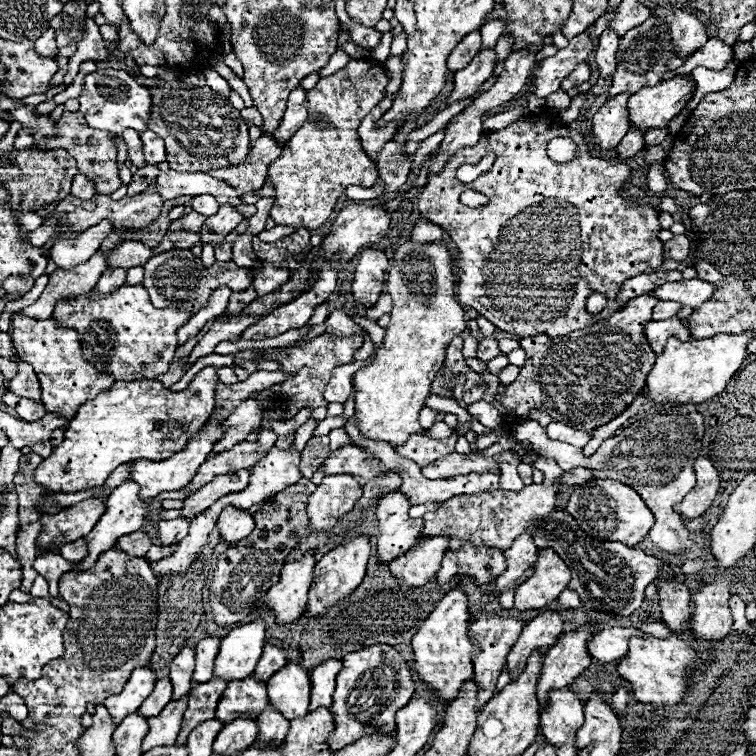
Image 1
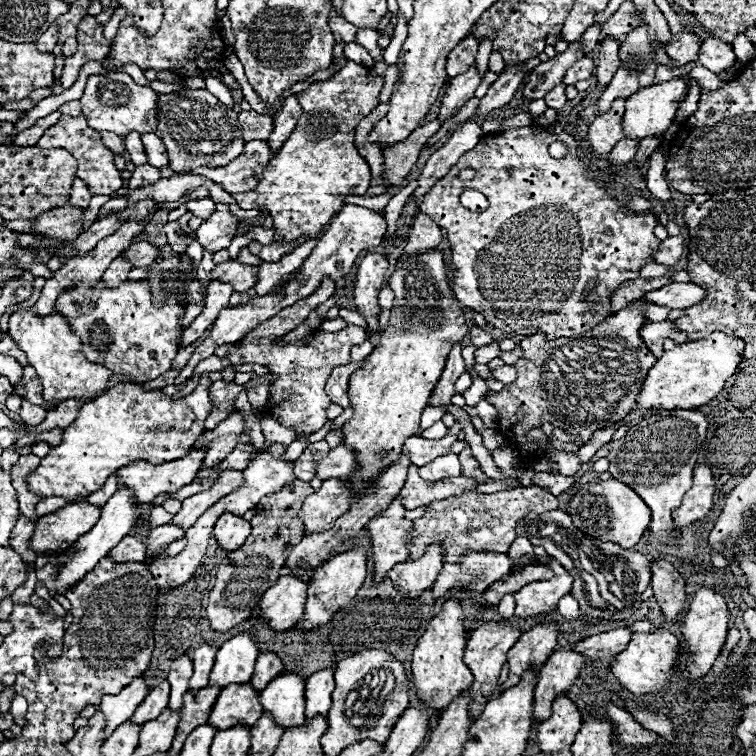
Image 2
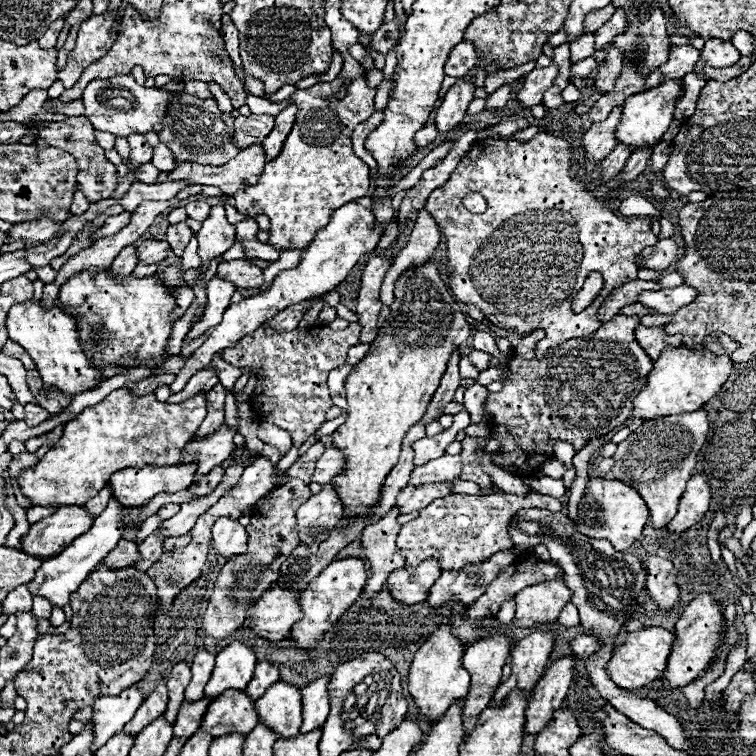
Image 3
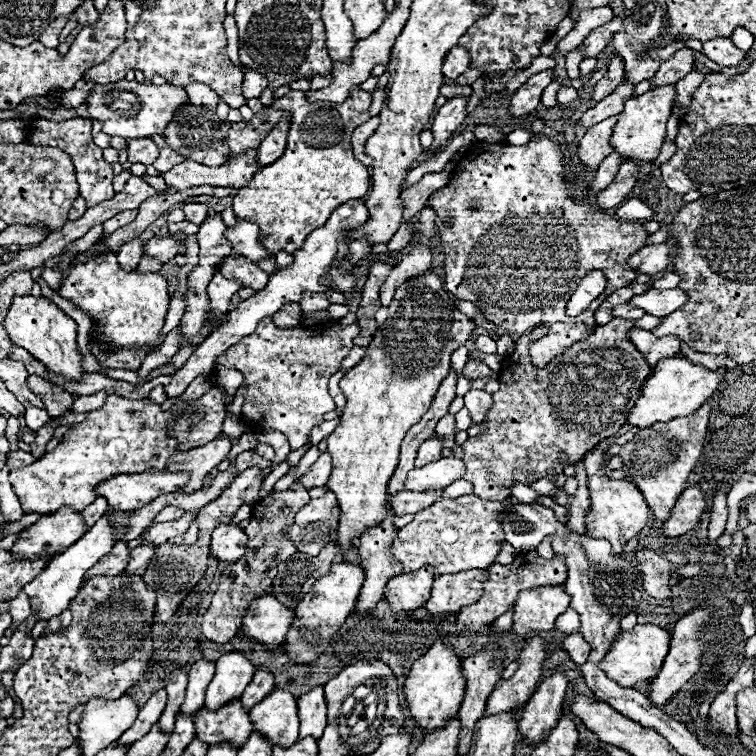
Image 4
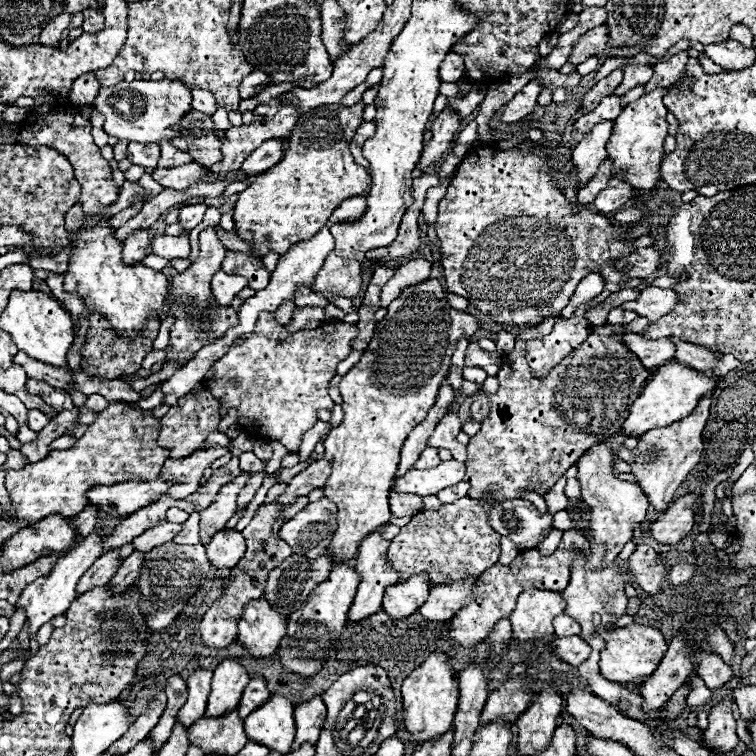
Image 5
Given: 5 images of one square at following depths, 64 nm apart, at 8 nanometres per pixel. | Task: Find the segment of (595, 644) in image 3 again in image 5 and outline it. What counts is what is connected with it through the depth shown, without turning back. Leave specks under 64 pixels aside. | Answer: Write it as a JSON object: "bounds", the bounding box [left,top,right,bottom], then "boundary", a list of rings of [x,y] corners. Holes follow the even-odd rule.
{"bounds":[552,636,590,666],"boundary":[[[580,636],[554,638],[552,652],[556,658],[560,658],[572,666],[580,666],[590,656],[590,646]]]}

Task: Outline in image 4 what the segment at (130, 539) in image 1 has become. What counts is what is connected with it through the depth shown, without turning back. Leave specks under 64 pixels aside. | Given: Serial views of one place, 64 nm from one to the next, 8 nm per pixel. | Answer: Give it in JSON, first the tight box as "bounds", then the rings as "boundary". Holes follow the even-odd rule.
{"bounds":[84,542,130,582],"boundary":[[[116,542],[112,546],[112,552],[108,552],[108,556],[102,556],[88,570],[88,574],[84,574],[84,582],[92,580],[94,576],[118,576],[126,568],[128,558],[130,558],[130,550],[128,550],[126,542]]]}

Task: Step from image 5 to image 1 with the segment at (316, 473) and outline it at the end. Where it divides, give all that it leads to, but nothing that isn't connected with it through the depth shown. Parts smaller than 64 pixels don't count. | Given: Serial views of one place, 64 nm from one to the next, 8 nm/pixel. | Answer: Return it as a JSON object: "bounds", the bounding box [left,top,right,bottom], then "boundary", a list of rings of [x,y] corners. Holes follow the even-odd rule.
{"bounds":[322,444,388,482],"boundary":[[[352,444],[332,450],[330,456],[324,460],[322,468],[326,476],[336,472],[348,472],[352,476],[360,476],[364,482],[388,472],[388,468],[384,468],[378,458],[368,454],[364,448]]]}

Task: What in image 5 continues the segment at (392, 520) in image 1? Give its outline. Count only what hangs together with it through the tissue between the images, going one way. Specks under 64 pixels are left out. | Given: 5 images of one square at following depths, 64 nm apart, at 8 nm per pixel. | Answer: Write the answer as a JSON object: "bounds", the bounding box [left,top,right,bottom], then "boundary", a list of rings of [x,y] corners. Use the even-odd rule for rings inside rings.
{"bounds":[348,530,398,624],"boundary":[[[380,530],[368,534],[358,548],[356,572],[360,572],[360,584],[354,602],[348,610],[348,624],[356,624],[382,606],[382,596],[388,586],[398,582],[398,574],[388,566],[386,558],[388,542],[382,540]]]}

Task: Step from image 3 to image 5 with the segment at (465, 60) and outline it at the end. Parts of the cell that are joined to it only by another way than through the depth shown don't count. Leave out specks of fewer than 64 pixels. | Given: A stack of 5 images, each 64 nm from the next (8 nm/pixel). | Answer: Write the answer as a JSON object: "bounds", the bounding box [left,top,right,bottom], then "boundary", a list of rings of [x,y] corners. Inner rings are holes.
{"bounds":[440,52,464,82],"boundary":[[[450,52],[440,64],[440,80],[442,82],[458,82],[464,76],[464,60],[460,54]]]}

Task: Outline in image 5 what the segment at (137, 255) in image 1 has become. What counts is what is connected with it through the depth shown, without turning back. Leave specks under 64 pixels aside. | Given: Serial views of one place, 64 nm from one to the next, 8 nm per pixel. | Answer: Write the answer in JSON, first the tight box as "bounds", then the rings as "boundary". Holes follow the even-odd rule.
{"bounds":[150,234,192,260],"boundary":[[[156,234],[154,242],[150,244],[152,252],[172,260],[172,258],[188,258],[192,248],[190,248],[190,238],[188,234],[180,234],[180,236],[168,236],[168,234]]]}

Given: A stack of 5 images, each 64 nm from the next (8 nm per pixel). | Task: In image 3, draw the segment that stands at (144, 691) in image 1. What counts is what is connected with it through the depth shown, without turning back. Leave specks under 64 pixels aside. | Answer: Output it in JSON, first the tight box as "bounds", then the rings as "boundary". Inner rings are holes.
{"bounds":[92,686,142,754],"boundary":[[[136,686],[124,690],[118,698],[116,696],[100,696],[92,704],[92,754],[102,748],[116,732],[124,730],[128,720],[136,714],[136,708],[142,704],[142,694]]]}

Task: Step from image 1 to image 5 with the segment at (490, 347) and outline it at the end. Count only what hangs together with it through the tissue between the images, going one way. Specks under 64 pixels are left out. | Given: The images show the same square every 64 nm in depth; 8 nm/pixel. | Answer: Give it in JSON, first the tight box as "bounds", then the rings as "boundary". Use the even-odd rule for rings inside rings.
{"bounds":[464,368,486,384],"boundary":[[[464,368],[464,378],[466,380],[470,380],[470,382],[476,382],[476,384],[484,384],[484,380],[486,380],[486,372],[482,370],[482,368]]]}

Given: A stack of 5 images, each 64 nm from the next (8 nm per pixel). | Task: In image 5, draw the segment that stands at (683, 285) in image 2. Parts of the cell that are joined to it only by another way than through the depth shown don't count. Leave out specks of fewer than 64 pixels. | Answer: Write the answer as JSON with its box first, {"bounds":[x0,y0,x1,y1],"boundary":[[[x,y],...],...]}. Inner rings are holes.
{"bounds":[620,286,678,322],"boundary":[[[648,286],[640,292],[640,296],[636,300],[624,302],[624,304],[620,304],[620,308],[636,312],[638,316],[644,316],[650,322],[654,322],[654,320],[666,316],[668,312],[672,312],[676,304],[678,304],[676,294],[670,288]]]}

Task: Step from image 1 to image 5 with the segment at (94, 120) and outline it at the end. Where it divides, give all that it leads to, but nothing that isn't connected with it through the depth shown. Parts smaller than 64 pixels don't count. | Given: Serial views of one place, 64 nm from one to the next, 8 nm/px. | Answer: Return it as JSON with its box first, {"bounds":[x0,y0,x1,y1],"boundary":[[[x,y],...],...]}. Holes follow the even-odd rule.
{"bounds":[94,78,192,142],"boundary":[[[162,78],[162,80],[134,80],[120,82],[112,88],[100,88],[94,106],[106,116],[104,130],[108,136],[130,142],[162,142],[172,140],[180,132],[172,126],[180,124],[182,116],[192,112],[192,92],[180,78]]]}

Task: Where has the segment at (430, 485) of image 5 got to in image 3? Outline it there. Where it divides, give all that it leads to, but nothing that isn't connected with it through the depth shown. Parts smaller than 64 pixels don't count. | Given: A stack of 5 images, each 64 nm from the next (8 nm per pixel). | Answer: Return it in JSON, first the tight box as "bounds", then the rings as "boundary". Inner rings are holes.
{"bounds":[410,456,460,484],"boundary":[[[440,456],[430,460],[424,466],[416,466],[410,474],[410,484],[434,484],[434,482],[448,482],[460,476],[460,456]]]}

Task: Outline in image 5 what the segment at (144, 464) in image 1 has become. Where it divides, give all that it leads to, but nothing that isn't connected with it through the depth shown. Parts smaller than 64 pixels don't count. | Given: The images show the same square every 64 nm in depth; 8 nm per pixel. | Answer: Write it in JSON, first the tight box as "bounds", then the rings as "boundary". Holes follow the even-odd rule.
{"bounds":[86,478,172,516],"boundary":[[[156,478],[152,482],[122,482],[114,486],[96,486],[86,492],[86,498],[108,516],[130,516],[132,512],[136,512],[136,508],[144,508],[144,504],[160,500],[160,496],[168,492],[168,484],[172,482]]]}

